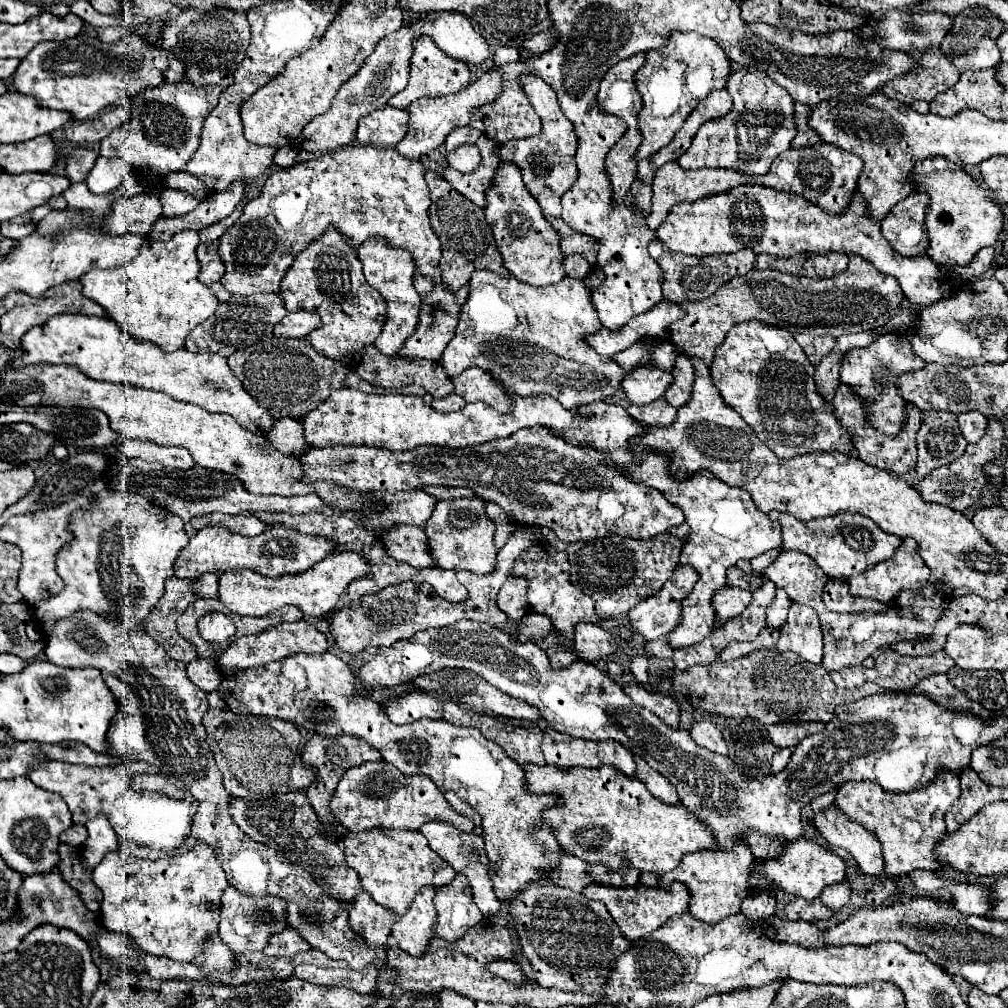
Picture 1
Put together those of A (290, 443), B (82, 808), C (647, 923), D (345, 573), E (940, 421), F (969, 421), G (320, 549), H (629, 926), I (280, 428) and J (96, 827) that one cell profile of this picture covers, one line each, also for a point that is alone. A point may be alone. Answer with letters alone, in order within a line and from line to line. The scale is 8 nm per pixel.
A I
B
C H
D
E
F
G
J

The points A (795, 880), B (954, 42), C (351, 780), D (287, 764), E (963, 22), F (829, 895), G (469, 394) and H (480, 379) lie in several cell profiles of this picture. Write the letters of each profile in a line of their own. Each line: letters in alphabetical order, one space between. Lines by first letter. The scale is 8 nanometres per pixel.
A
B E
C
D
F
G H

